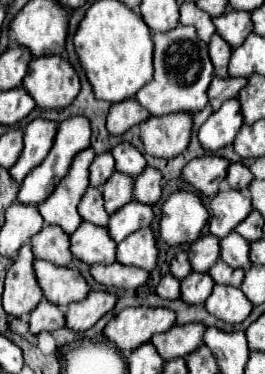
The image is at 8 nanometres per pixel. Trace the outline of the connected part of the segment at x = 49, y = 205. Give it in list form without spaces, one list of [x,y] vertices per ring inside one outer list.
[[[90,147],[84,149],[82,153],[78,153],[72,161],[72,169],[66,175],[66,179],[62,179],[58,183],[58,187],[54,189],[54,193],[38,205],[38,211],[42,213],[46,223],[60,225],[70,235],[78,229],[78,225],[82,223],[82,217],[78,213],[78,203],[82,201],[82,197],[90,185],[88,169],[90,169],[94,157],[96,157],[96,153]]]

